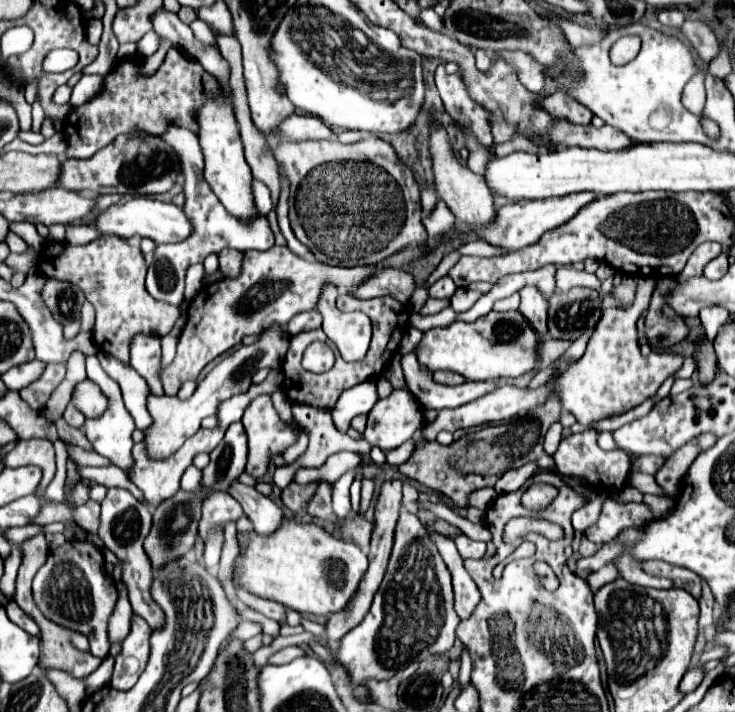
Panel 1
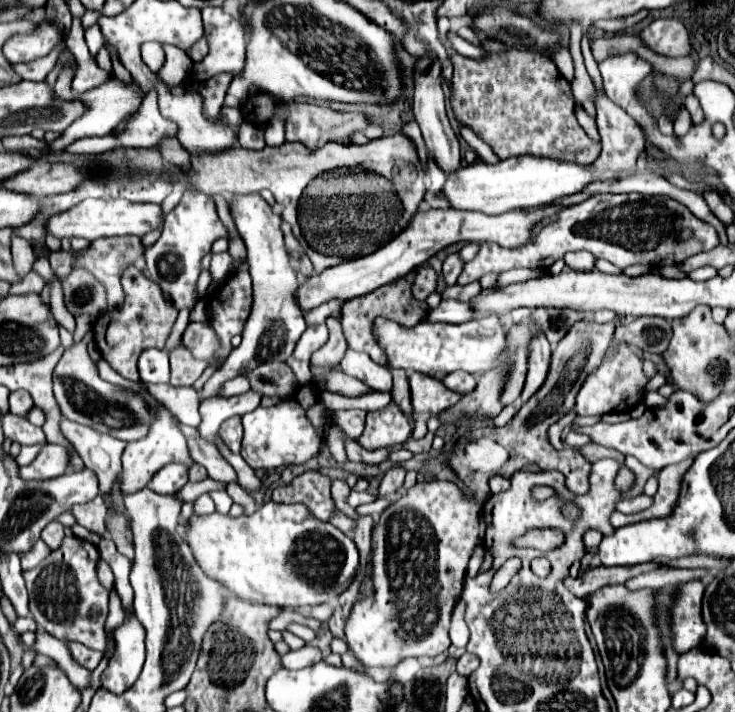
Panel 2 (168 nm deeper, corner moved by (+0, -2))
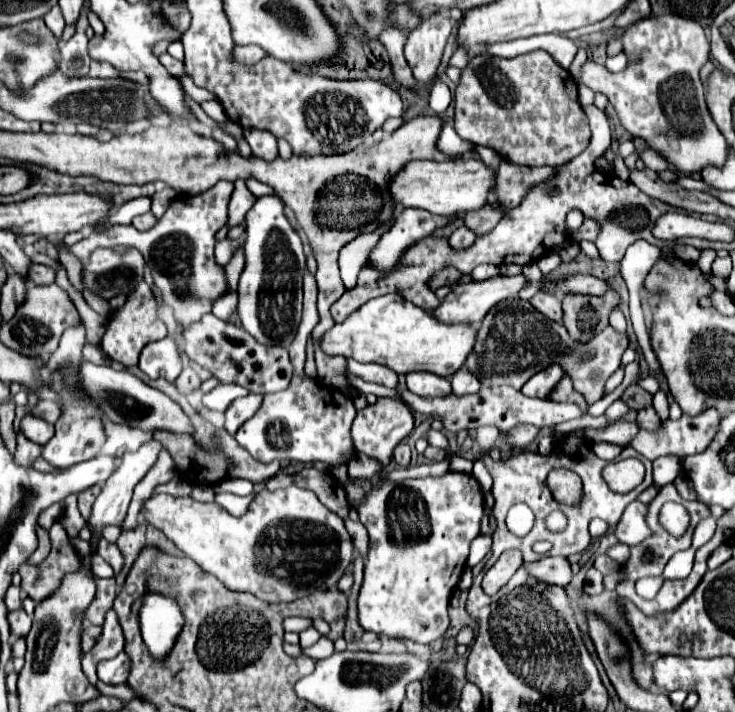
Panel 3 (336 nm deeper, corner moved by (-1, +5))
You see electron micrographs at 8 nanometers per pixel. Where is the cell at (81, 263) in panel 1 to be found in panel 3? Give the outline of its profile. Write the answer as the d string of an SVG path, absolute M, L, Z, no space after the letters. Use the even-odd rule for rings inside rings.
M141 280L137 284L137 288L127 296L125 306L121 306L119 310L115 310L109 316L107 332L101 338L101 350L107 354L107 358L111 358L115 362L121 362L125 366L137 366L143 346L167 336L167 328L165 328L163 320L159 318L157 308L159 306L157 306L157 300L155 300L151 288L147 286L145 280Z

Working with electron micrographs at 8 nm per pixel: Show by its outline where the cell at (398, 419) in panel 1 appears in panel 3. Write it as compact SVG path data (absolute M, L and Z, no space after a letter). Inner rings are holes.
M377 398L375 404L369 404L357 412L357 416L353 420L353 428L351 428L351 438L353 438L353 446L357 452L363 452L371 458L377 458L383 466L387 466L391 456L393 456L395 446L403 438L407 438L411 434L411 430L413 430L413 414L403 400Z

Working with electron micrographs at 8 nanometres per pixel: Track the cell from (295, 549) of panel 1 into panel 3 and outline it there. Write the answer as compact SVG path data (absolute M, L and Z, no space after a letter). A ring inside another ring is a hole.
M297 486L275 492L261 490L255 494L249 510L239 518L231 516L227 510L215 506L213 502L203 504L189 496L171 498L167 494L151 496L143 510L147 522L163 530L163 534L191 560L195 560L207 574L213 574L231 590L251 592L265 602L291 602L319 590L333 590L353 560L353 542L345 530L343 520L325 508L311 490Z

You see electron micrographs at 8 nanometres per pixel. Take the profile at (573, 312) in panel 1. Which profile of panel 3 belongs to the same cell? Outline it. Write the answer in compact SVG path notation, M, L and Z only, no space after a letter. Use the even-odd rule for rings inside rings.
M537 292L533 298L531 298L531 304L537 312L541 312L545 318L553 320L553 322L559 322L561 316L563 316L563 310L561 310L561 300L555 298L553 294L543 294L543 292Z

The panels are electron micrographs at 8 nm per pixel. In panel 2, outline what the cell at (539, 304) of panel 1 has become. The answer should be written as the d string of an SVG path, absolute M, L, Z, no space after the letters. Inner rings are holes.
M534 325L534 331L536 331L536 337L534 337L534 341L532 341L532 345L530 345L530 359L528 359L528 375L526 375L526 383L524 383L524 391L522 391L522 401L526 403L540 387L542 387L542 381L546 381L546 373L548 373L548 369L550 369L550 343L546 341L546 337L542 335L542 331L540 329L536 329L536 325Z

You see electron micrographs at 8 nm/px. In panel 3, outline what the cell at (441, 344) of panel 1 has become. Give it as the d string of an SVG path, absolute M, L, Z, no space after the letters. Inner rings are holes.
M385 294L379 298L369 300L367 304L363 304L355 314L351 314L351 318L347 318L347 322L343 324L335 324L335 328L331 328L325 336L323 336L323 350L331 356L345 356L345 358L353 358L357 362L375 362L375 364L383 364L391 370L395 370L397 374L409 374L409 372L431 372L443 378L451 378L451 374L455 374L455 370L459 370L467 356L473 352L473 346L477 342L477 332L479 328L467 322L461 324L443 324L439 322L431 312L407 302L405 298L401 298L399 294Z

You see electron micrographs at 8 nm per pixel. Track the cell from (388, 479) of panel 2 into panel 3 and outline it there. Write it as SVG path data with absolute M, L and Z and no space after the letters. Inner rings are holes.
M401 442L397 448L395 448L395 454L393 454L393 460L399 464L399 466L409 466L409 446L405 442Z

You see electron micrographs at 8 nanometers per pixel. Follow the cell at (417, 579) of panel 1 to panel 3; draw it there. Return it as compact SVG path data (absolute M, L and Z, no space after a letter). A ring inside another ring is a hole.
M447 472L443 476L429 476L429 478L419 478L419 480L403 480L403 482L387 482L383 486L379 486L379 490L375 490L375 484L363 484L367 488L367 500L357 508L359 512L359 520L363 522L363 526L367 526L369 532L369 552L365 558L365 578L363 578L363 586L359 592L359 600L357 600L357 616L359 616L359 626L365 632L373 632L377 636L387 636L387 638L405 638L405 640L413 640L419 644L431 644L435 640L445 638L447 630L449 630L449 600L453 594L453 588L459 584L463 568L467 564L467 556L469 556L469 544L475 536L481 534L481 520L485 516L485 508L483 508L483 494L481 488L477 484L477 480L471 474L459 474L459 472Z

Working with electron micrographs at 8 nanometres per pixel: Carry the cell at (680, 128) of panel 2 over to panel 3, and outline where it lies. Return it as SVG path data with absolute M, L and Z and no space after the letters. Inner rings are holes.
M645 150L643 154L641 154L641 160L645 162L645 166L647 168L651 168L651 170L655 170L655 172L661 172L661 170L669 170L669 162L667 162L667 158L661 154L661 152L657 152L657 150Z

